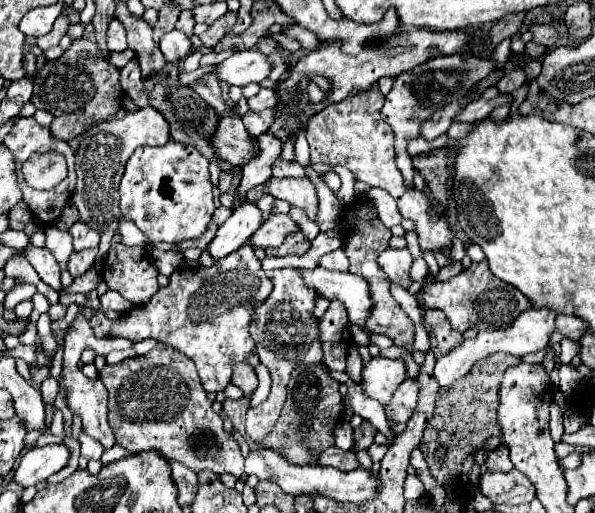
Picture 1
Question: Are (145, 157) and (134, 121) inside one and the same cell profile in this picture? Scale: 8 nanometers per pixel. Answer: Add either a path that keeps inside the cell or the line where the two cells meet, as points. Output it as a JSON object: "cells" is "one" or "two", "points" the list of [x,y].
{"cells":"two","points":[[123,218],[120,209],[119,188],[129,158],[140,147],[163,146],[163,144],[170,142],[170,139]]}

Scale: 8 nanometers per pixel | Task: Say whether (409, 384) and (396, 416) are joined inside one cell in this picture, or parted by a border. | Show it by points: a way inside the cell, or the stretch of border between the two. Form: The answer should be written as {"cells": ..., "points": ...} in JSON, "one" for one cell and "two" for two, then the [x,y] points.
{"cells":"one","points":[[396,407]]}

